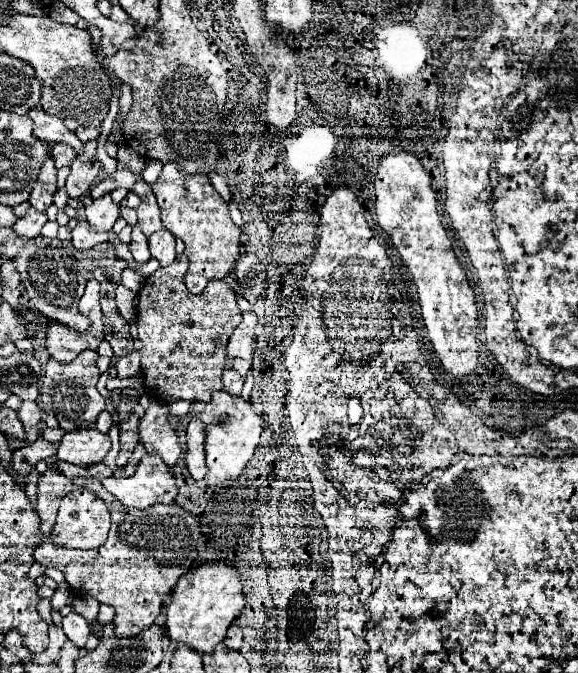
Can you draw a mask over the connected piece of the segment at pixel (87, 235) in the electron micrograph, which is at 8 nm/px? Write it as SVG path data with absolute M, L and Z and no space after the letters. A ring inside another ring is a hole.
M79 221L71 235L73 235L73 237L71 237L71 243L73 243L73 247L79 249L79 251L91 249L93 245L107 241L107 233L91 233L87 221Z

